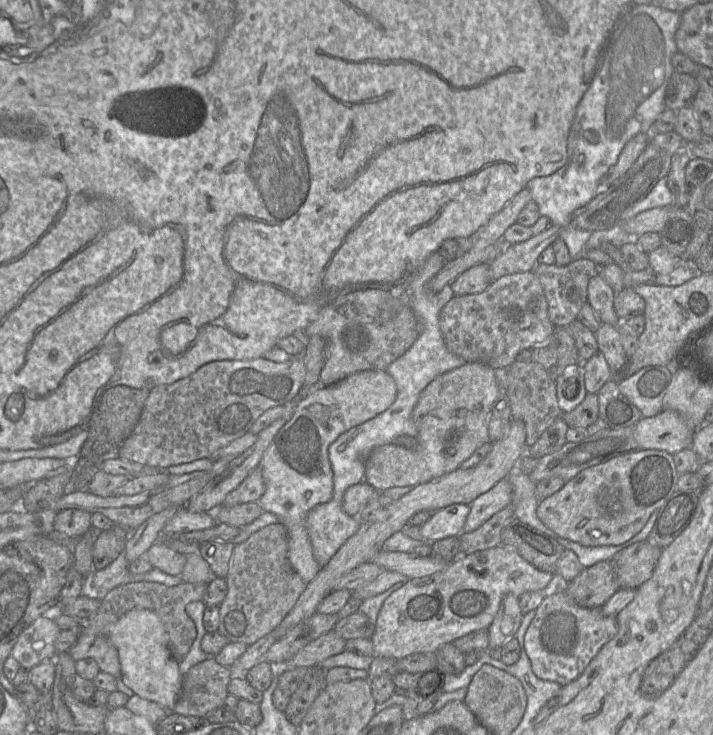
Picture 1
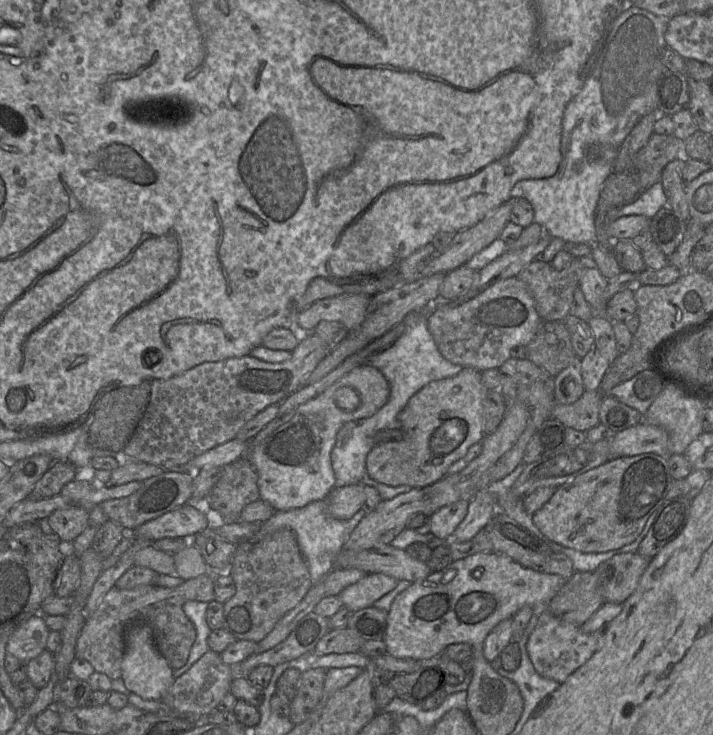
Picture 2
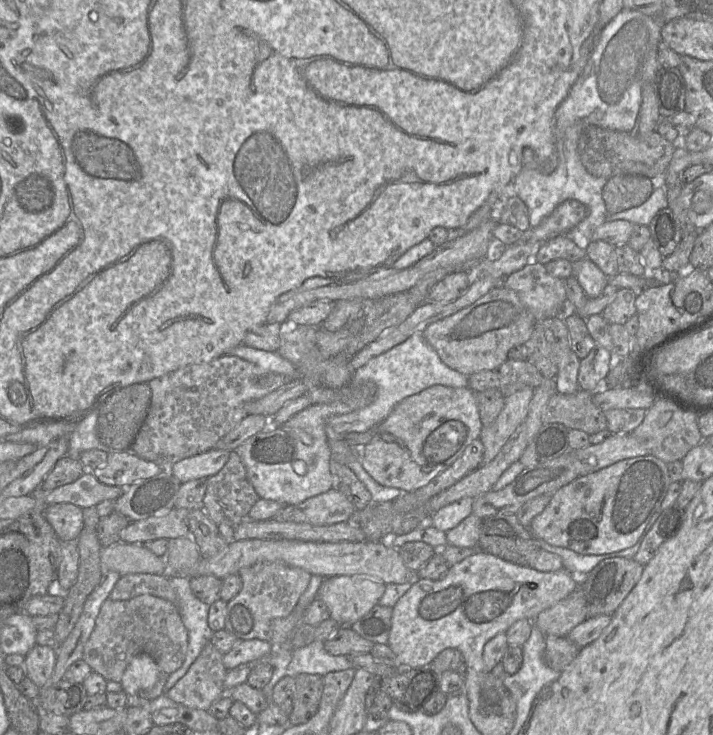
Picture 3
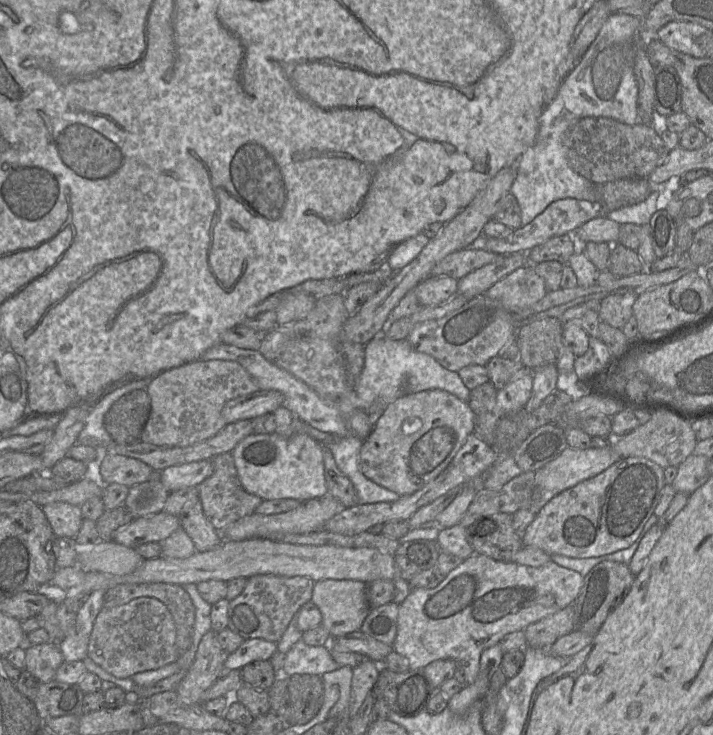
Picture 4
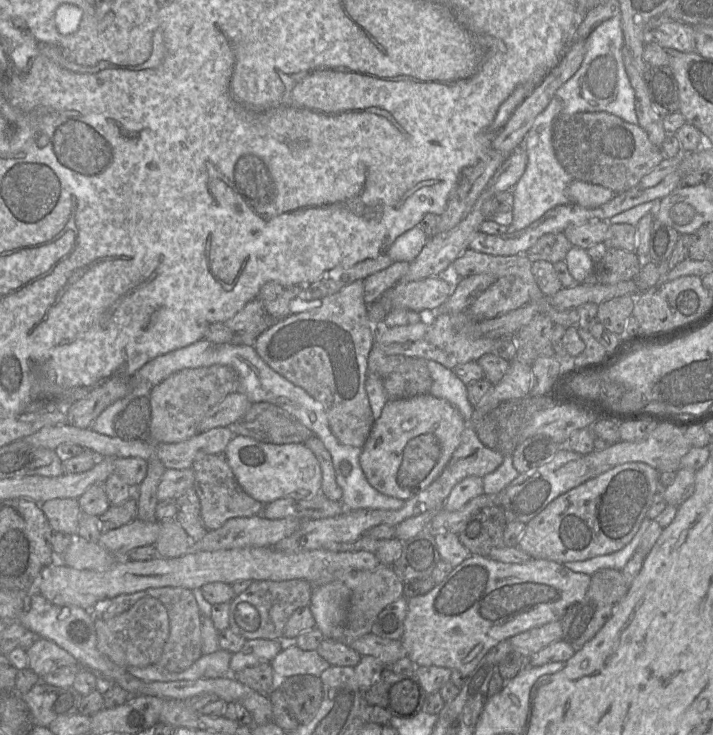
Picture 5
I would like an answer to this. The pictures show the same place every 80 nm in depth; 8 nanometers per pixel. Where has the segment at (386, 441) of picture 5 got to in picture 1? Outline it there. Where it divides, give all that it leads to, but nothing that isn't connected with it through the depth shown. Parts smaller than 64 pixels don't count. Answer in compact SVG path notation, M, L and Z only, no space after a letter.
M466 362L439 375L421 392L412 412L418 446L408 449L398 444L387 444L374 448L366 459L364 481L382 492L393 487L414 487L456 470L479 446L489 441L490 411L499 392L494 369L481 362Z

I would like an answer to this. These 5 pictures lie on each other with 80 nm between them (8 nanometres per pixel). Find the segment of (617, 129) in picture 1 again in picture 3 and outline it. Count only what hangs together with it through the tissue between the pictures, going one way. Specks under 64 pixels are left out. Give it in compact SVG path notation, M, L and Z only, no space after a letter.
M622 9L601 30L587 64L555 112L557 167L550 174L524 168L512 181L511 192L528 208L530 227L539 225L565 200L575 199L588 208L588 215L565 235L586 243L592 240L594 230L606 220L627 220L633 224L649 226L656 213L668 207L660 177L656 179L653 192L643 204L607 216L602 190L608 179L590 174L578 154L579 136L589 125L622 132L630 132L634 128L641 106L642 87L645 83L652 83L660 68L657 55L658 45L662 41L662 26L663 23L657 17L636 10Z

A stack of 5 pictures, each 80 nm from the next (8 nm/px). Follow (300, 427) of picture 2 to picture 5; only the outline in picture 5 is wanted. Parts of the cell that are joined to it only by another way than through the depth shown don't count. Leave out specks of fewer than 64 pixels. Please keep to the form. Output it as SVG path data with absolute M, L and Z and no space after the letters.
M235 436L224 455L242 489L264 505L282 498L311 499L322 493L320 464L314 453L303 443L274 444Z

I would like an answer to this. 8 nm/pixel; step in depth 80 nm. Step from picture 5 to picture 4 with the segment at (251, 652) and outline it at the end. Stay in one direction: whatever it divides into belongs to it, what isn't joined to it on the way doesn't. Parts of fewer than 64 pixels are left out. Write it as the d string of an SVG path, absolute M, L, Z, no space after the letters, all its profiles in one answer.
M259 638L245 639L232 653L226 655L225 670L241 669L255 661L269 660L277 651L277 643Z

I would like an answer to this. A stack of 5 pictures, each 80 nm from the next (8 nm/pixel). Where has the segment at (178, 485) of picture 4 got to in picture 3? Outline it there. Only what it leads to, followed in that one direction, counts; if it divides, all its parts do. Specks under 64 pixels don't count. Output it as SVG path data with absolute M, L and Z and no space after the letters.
M212 448L206 452L170 464L169 471L183 484L190 480L209 478L227 463L230 452Z

